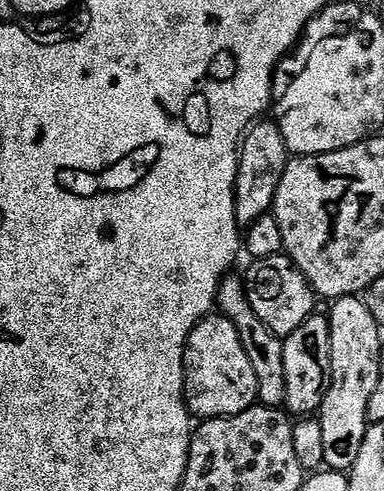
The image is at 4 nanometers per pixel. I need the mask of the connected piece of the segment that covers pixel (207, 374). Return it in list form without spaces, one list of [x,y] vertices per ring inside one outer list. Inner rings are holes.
[[[208,316],[198,322],[187,341],[187,371],[183,392],[187,396],[187,409],[196,419],[232,418],[256,405],[259,396],[257,372],[253,372],[253,364],[245,352],[245,344],[237,332],[237,328],[226,316]]]

